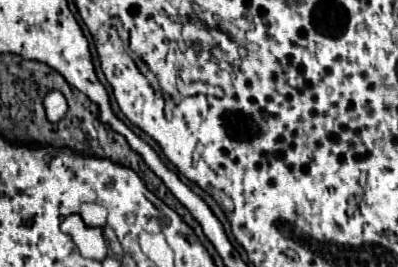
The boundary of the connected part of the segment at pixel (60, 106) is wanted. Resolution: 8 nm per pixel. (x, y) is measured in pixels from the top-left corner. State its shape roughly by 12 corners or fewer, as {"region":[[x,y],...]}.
{"region":[[58,90],[50,91],[43,105],[48,121],[62,120],[68,110]]}

